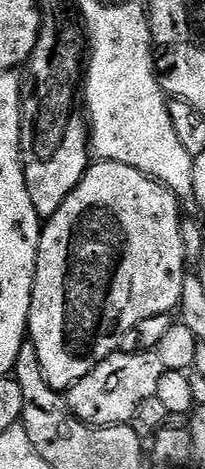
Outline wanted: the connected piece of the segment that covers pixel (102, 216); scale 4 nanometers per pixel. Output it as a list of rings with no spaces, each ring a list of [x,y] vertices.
[[[96,160],[88,168],[87,174],[77,183],[77,187],[61,203],[61,207],[49,218],[46,218],[39,235],[39,254],[37,255],[37,267],[35,268],[35,282],[33,283],[33,295],[29,307],[29,319],[27,320],[27,332],[29,344],[37,351],[37,359],[41,363],[41,371],[49,383],[49,387],[66,391],[77,379],[87,374],[88,362],[83,362],[95,349],[95,344],[102,337],[107,337],[126,317],[134,313],[142,314],[146,311],[151,315],[167,315],[178,306],[181,299],[181,287],[183,281],[189,275],[189,266],[186,263],[185,247],[182,246],[179,219],[181,216],[181,202],[170,189],[167,189],[159,181],[154,181],[146,173],[137,171],[131,165],[117,163],[116,161]]]

